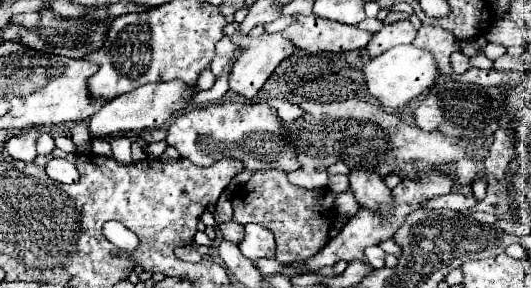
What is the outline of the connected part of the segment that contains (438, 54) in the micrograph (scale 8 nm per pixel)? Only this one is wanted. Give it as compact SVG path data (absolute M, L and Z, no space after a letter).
M422 25L418 29L414 43L428 49L438 59L440 73L444 73L444 75L454 73L450 67L450 55L454 51L458 51L458 39L448 29L442 29L436 25Z

